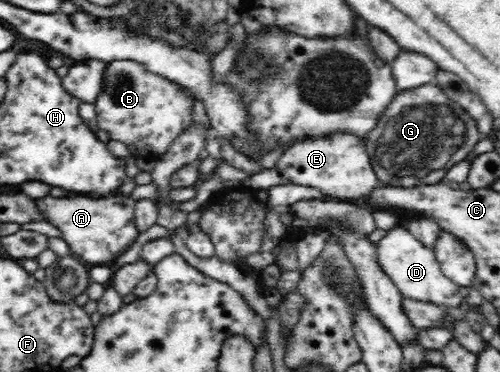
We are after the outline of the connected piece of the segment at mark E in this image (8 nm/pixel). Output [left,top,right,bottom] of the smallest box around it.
[241,129,380,202]

